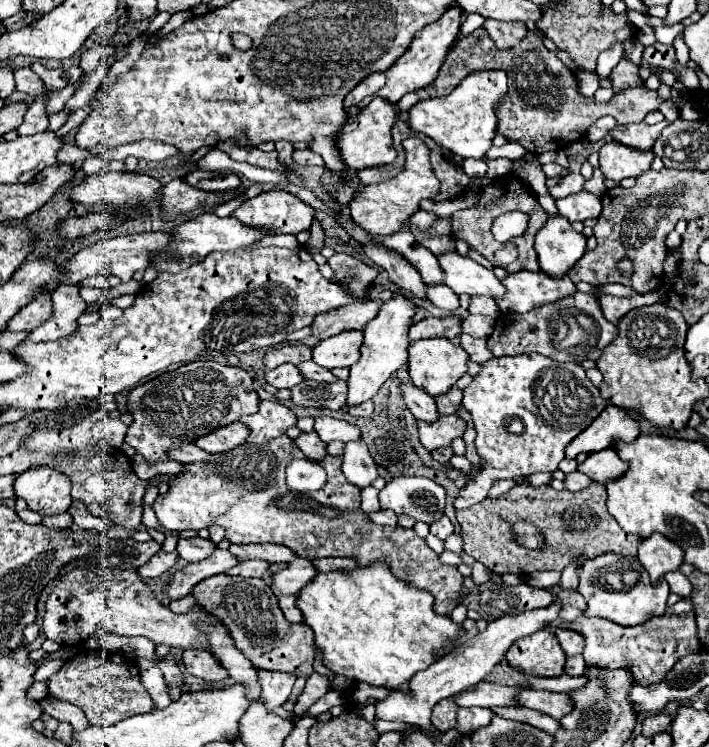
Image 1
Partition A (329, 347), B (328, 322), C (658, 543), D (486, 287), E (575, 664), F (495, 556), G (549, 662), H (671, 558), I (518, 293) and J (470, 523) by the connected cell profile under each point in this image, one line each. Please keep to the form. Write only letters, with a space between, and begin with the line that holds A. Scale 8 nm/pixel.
A
B
C H
D
E
F J
G
I

